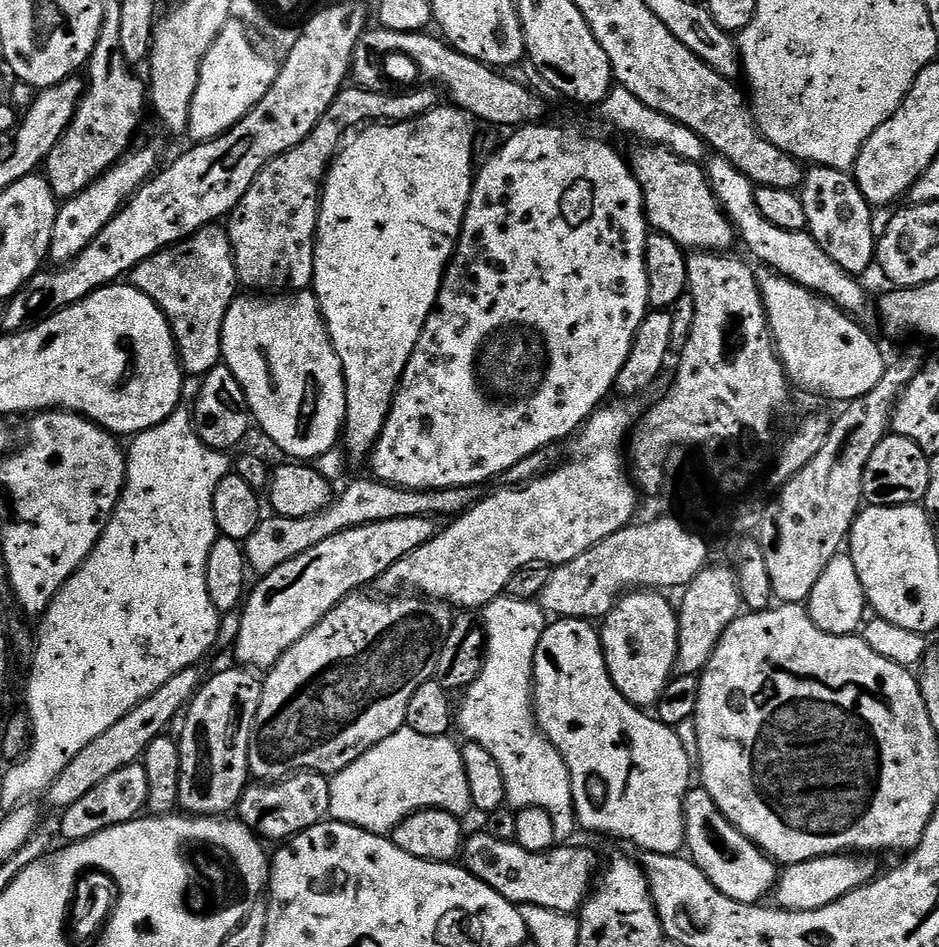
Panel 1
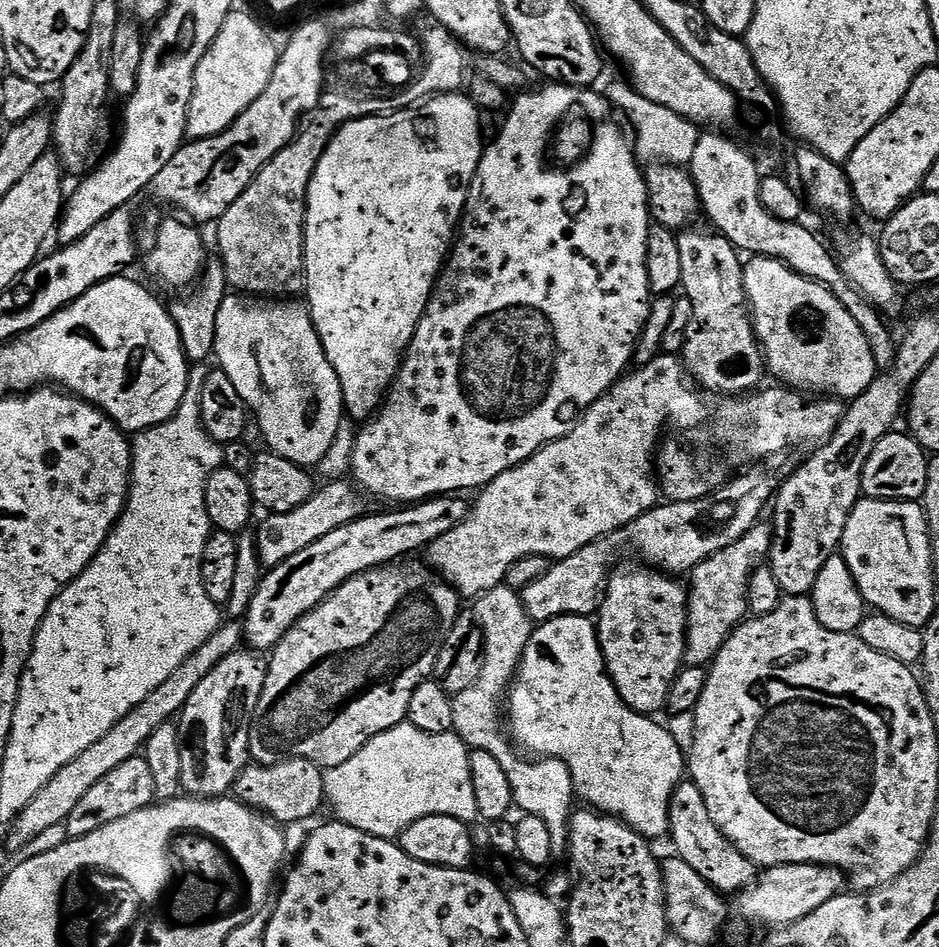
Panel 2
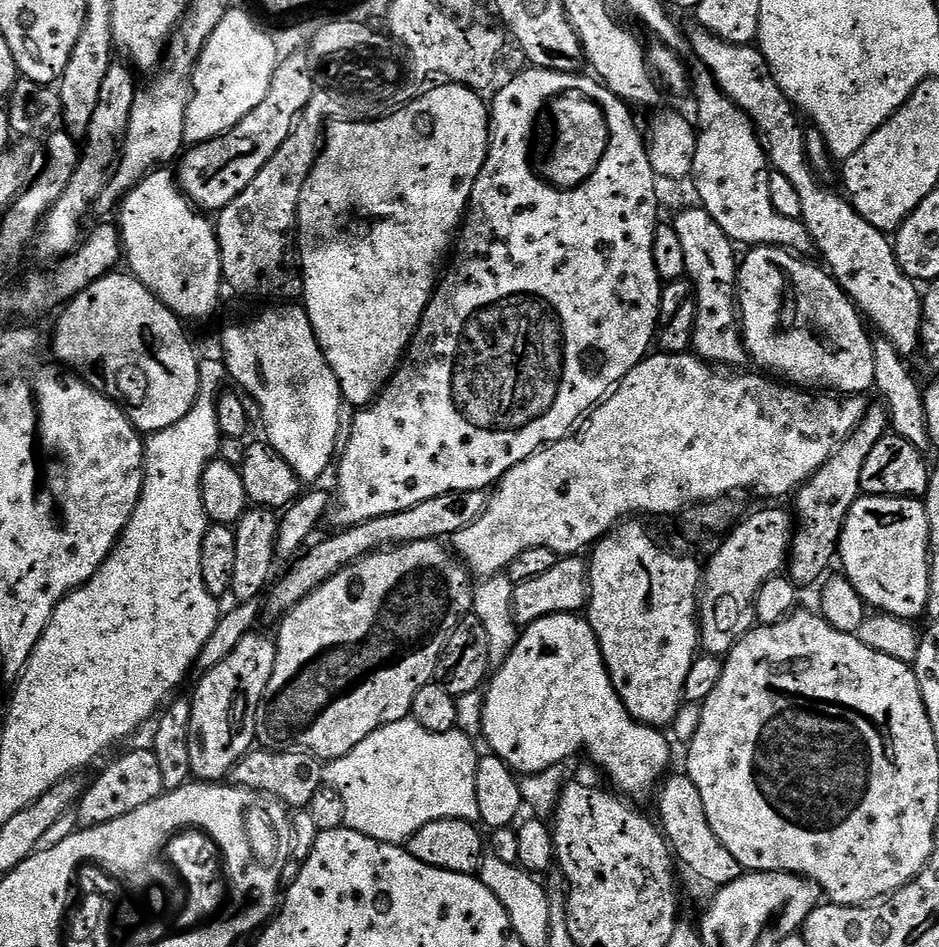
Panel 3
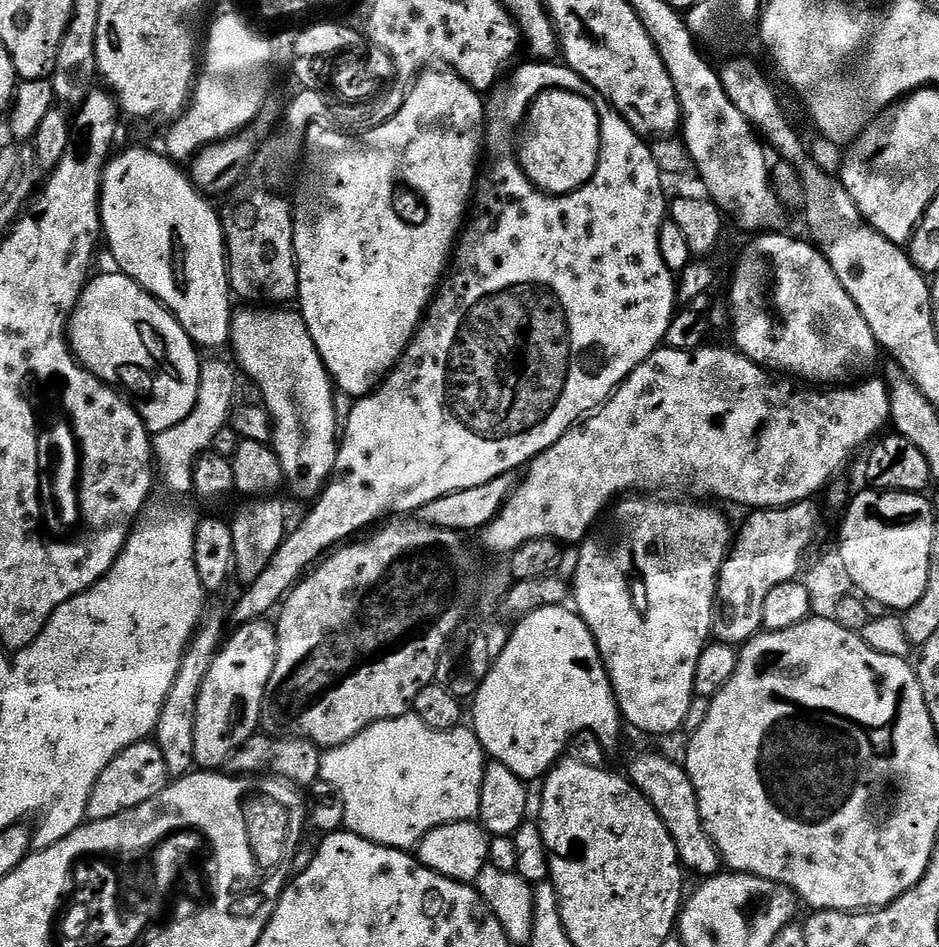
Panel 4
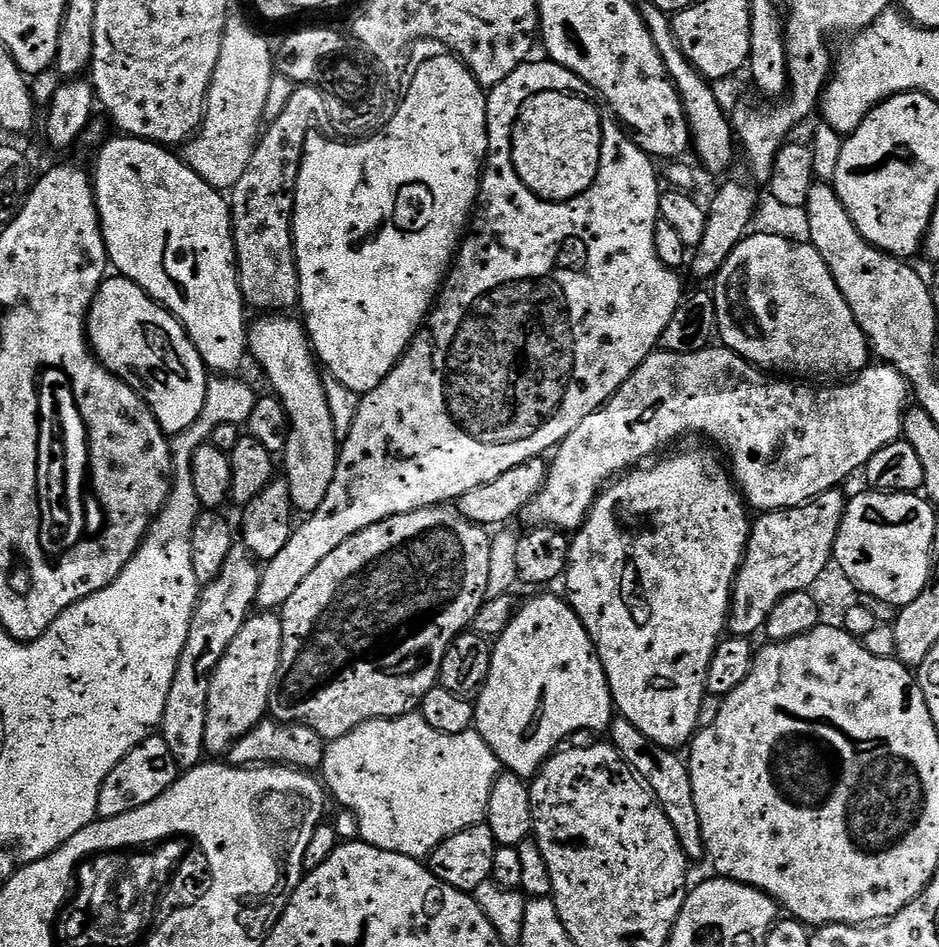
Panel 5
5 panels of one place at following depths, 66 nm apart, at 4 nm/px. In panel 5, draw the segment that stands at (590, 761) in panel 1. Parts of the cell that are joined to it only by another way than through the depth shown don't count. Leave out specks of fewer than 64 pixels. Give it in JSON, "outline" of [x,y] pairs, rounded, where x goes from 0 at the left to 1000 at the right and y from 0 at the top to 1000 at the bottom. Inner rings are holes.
{"outline":[[[571,629],[563,638],[553,639],[537,667],[527,673],[522,712],[505,742],[506,772],[520,785],[522,792],[526,792],[540,814],[559,822],[570,819],[575,808],[602,785],[600,781],[608,773],[618,773],[621,769],[646,770],[654,759],[650,724],[628,669],[604,633],[596,630],[595,634],[592,629]]]}

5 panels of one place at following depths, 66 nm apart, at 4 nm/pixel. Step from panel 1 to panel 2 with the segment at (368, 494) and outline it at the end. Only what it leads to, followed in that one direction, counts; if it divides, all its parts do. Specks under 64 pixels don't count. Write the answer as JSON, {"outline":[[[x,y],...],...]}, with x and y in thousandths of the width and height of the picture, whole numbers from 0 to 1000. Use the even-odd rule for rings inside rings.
{"outline":[[[367,505],[347,512],[345,520],[333,518],[331,526],[317,534],[317,539],[305,543],[292,541],[282,544],[277,560],[273,560],[271,564],[278,597],[285,602],[292,601],[305,593],[305,589],[313,589],[313,585],[326,581],[326,577],[334,577],[334,572],[347,568],[351,560],[360,560],[360,555],[368,555],[382,545],[389,544],[387,527],[389,525],[384,516],[374,506]]]}

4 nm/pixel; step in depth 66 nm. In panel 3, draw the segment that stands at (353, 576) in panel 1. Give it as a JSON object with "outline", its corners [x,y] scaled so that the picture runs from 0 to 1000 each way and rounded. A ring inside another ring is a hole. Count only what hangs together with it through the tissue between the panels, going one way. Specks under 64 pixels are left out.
{"outline":[[[515,517],[466,522],[466,526],[458,526],[440,536],[378,553],[375,558],[359,561],[354,564],[358,566],[343,571],[342,574],[333,573],[323,586],[312,590],[306,597],[307,605],[298,614],[295,611],[289,618],[290,630],[286,631],[285,638],[283,634],[284,645],[286,642],[290,646],[298,646],[297,648],[306,647],[308,642],[322,636],[334,622],[343,619],[356,606],[360,606],[370,596],[393,587],[395,583],[408,580],[410,577],[449,572],[450,570],[472,571],[482,566],[488,560],[496,560],[496,555],[504,553],[515,542],[520,533],[520,525],[521,521]]]}

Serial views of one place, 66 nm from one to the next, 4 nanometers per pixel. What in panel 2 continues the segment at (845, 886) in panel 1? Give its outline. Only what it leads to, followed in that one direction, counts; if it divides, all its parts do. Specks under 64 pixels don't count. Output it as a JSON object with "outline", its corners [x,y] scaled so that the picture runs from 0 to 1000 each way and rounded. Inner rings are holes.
{"outline":[[[830,912],[827,917],[813,918],[783,947],[782,963],[797,976],[810,976],[814,982],[834,980],[858,965],[867,965],[871,957],[880,957],[884,948],[896,945],[898,933],[901,933],[901,925],[894,917],[880,917],[875,912]]]}

